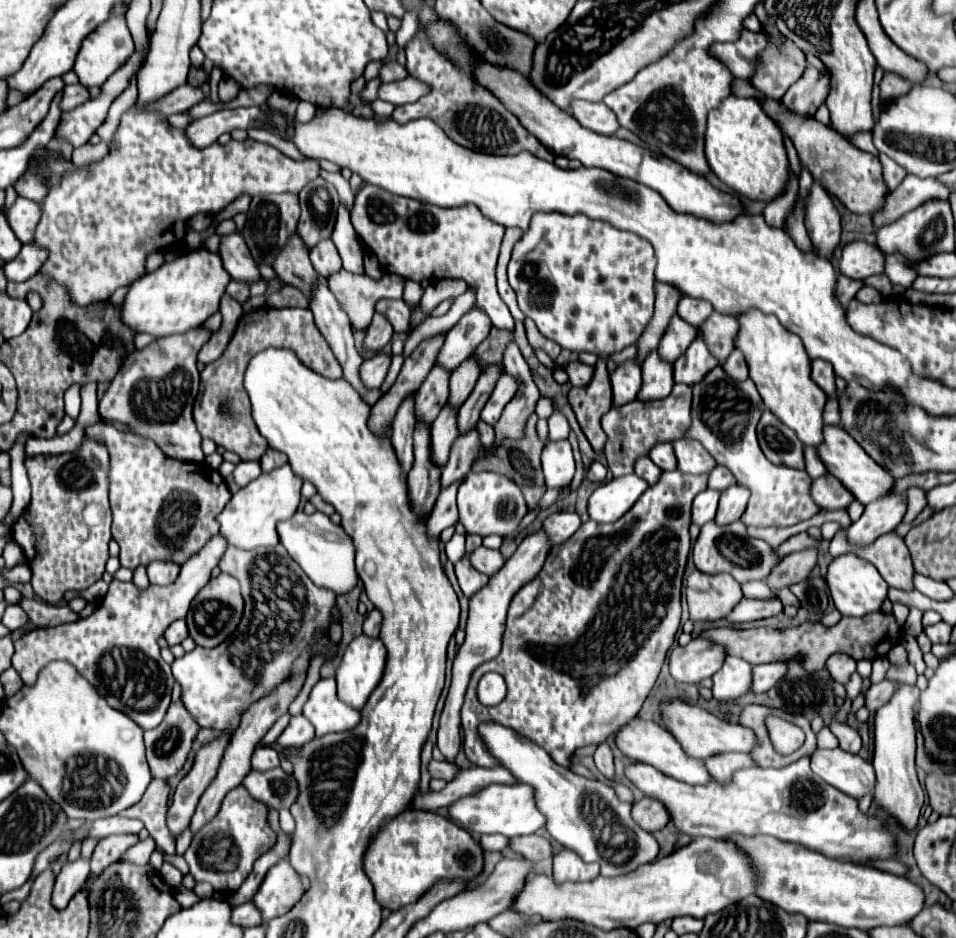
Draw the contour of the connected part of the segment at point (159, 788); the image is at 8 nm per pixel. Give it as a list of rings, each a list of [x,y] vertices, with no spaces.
[[[151,779],[143,799],[133,807],[125,809],[121,815],[129,819],[141,819],[149,835],[157,841],[157,847],[161,847],[167,855],[175,855],[175,837],[171,837],[173,833],[165,823],[169,809],[169,793],[171,787],[167,779]]]

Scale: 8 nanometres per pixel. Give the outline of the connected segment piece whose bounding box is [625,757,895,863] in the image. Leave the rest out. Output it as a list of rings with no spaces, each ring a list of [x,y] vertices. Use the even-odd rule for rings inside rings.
[[[803,757],[797,763],[791,763],[783,769],[739,769],[733,773],[731,781],[727,785],[721,785],[713,777],[707,785],[689,785],[683,781],[677,781],[673,777],[663,775],[655,767],[647,763],[631,763],[625,767],[625,777],[645,795],[661,801],[675,823],[675,827],[689,835],[689,837],[713,837],[713,839],[725,839],[733,833],[743,835],[771,835],[781,841],[797,843],[807,849],[819,851],[833,859],[847,859],[853,863],[865,863],[869,859],[891,859],[895,857],[895,845],[889,831],[883,827],[883,823],[875,817],[869,817],[865,813],[859,813],[857,801],[839,789],[825,783],[821,777],[817,777],[811,767],[809,759]]]

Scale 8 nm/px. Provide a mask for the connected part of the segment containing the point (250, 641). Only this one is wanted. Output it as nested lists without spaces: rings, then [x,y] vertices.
[[[275,545],[265,551],[229,547],[219,561],[219,567],[241,583],[245,599],[243,617],[237,629],[221,645],[213,649],[195,647],[181,659],[175,659],[171,667],[175,679],[181,683],[181,701],[195,721],[201,727],[235,731],[249,705],[271,695],[289,679],[291,667],[303,649],[313,645],[311,657],[323,655],[325,661],[337,655],[339,643],[333,643],[329,635],[321,635],[319,641],[315,637],[317,631],[325,631],[329,627],[335,595],[311,583],[283,545]]]

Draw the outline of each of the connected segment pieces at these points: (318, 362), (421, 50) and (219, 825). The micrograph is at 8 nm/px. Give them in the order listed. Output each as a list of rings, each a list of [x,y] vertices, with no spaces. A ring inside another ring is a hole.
[[[261,307],[245,313],[239,319],[239,327],[235,329],[225,353],[217,361],[205,365],[205,369],[201,371],[199,395],[193,405],[193,419],[197,431],[205,439],[213,439],[223,449],[237,453],[243,461],[259,459],[269,447],[267,439],[261,437],[255,421],[251,419],[251,403],[243,387],[243,375],[251,357],[267,347],[291,349],[299,357],[299,361],[311,371],[321,373],[327,379],[341,379],[339,363],[335,363],[335,355],[331,353],[331,347],[327,345],[325,337],[317,331],[311,309]]]
[[[417,33],[407,43],[405,55],[407,55],[409,75],[431,85],[431,93],[425,99],[421,97],[417,103],[395,107],[395,111],[391,115],[395,121],[407,123],[411,119],[429,117],[455,143],[459,143],[467,149],[491,153],[491,155],[517,155],[521,151],[529,151],[531,155],[535,155],[539,159],[553,161],[553,153],[549,149],[545,149],[541,143],[537,143],[537,139],[531,133],[527,133],[525,127],[521,127],[519,119],[513,113],[509,113],[497,97],[493,97],[487,89],[477,85],[469,73],[455,69],[455,65],[451,65],[439,51],[433,49],[433,45],[429,45],[429,41],[423,33]]]
[[[243,785],[229,791],[219,813],[195,833],[191,847],[183,855],[195,881],[207,881],[215,891],[223,893],[237,891],[251,873],[253,863],[277,843],[277,833],[271,829],[267,815],[269,809],[261,801],[255,801]]]

